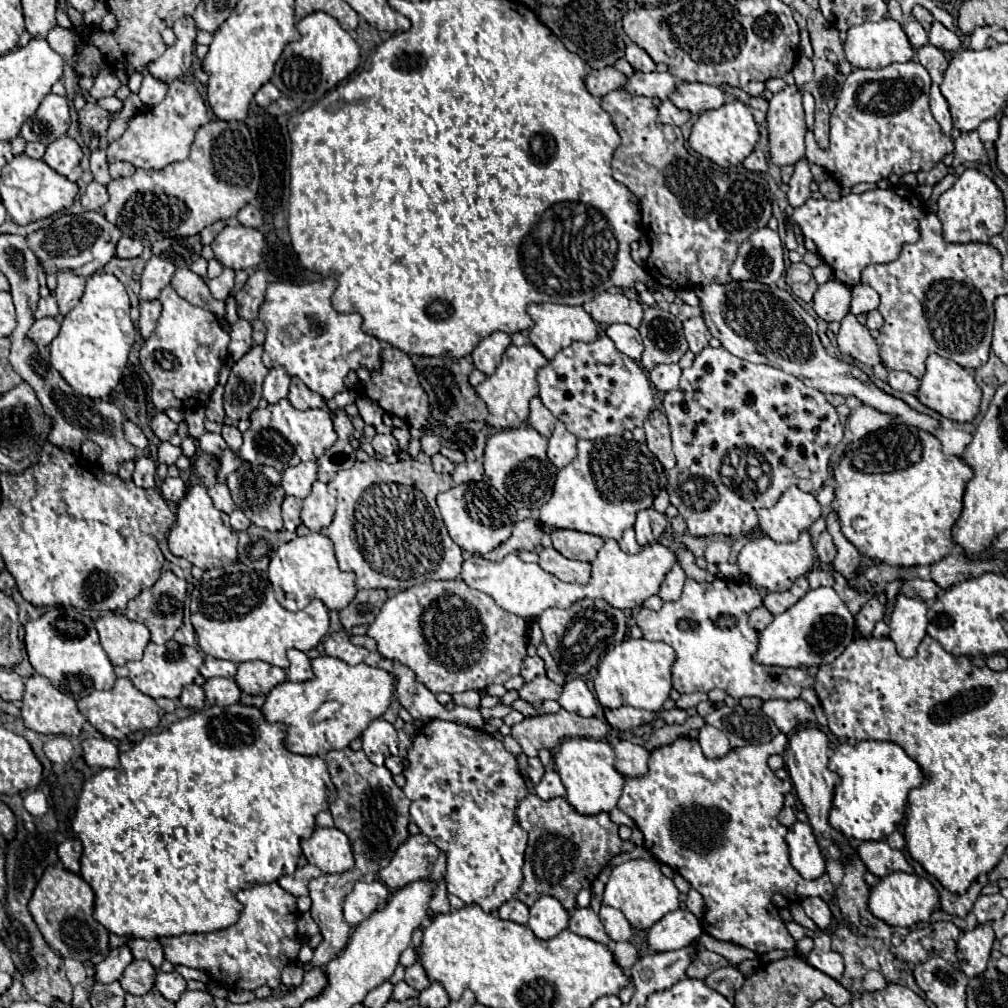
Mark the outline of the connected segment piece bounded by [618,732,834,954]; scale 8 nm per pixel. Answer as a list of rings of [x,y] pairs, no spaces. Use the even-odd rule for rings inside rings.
[[[780,732],[768,744],[748,744],[742,748],[732,748],[726,756],[710,760],[702,754],[698,740],[682,736],[672,744],[652,750],[648,772],[638,778],[628,778],[618,800],[618,808],[628,814],[642,830],[646,850],[662,864],[684,876],[690,886],[704,896],[704,932],[758,954],[766,954],[772,950],[792,950],[796,946],[776,906],[772,904],[772,896],[776,892],[806,898],[820,896],[826,902],[830,900],[830,896],[834,896],[834,886],[830,888],[826,872],[818,880],[804,880],[790,864],[788,846],[784,842],[788,830],[778,822],[778,812],[782,810],[784,794],[792,790],[792,784],[780,780],[768,768],[768,756],[782,754],[786,750],[786,744],[788,738]]]

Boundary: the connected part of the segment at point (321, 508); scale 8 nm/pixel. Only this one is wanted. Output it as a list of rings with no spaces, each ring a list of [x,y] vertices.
[[[314,482],[310,496],[304,498],[302,522],[312,532],[322,532],[330,526],[336,510],[336,498],[328,492],[324,482]]]

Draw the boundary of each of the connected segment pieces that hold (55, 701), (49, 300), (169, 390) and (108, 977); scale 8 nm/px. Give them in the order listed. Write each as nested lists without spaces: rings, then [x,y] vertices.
[[[32,674],[26,678],[26,690],[22,698],[22,718],[26,728],[42,734],[62,734],[62,736],[78,736],[86,718],[80,714],[74,698],[56,690],[48,678],[40,674]]]
[[[46,296],[46,298],[40,298],[38,300],[38,308],[34,312],[34,318],[44,318],[44,316],[52,316],[52,318],[58,318],[58,304],[54,300],[54,296]]]
[[[172,286],[162,290],[160,302],[162,316],[158,320],[158,328],[140,350],[140,366],[150,376],[152,384],[152,404],[162,412],[168,408],[204,408],[214,386],[218,384],[220,368],[228,358],[230,336],[222,330],[212,312],[186,302],[174,292]]]
[[[122,944],[122,946],[118,946],[118,948],[112,948],[112,950],[108,952],[106,960],[96,966],[96,980],[102,982],[102,984],[110,984],[110,982],[114,982],[114,980],[120,980],[124,968],[126,968],[132,960],[134,960],[132,950],[130,950],[126,944]]]

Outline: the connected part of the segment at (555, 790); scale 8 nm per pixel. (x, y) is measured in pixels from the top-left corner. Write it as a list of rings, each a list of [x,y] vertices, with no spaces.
[[[546,770],[542,782],[538,786],[534,786],[534,792],[542,800],[550,800],[550,798],[556,798],[556,796],[566,796],[566,788],[564,788],[556,770]]]

